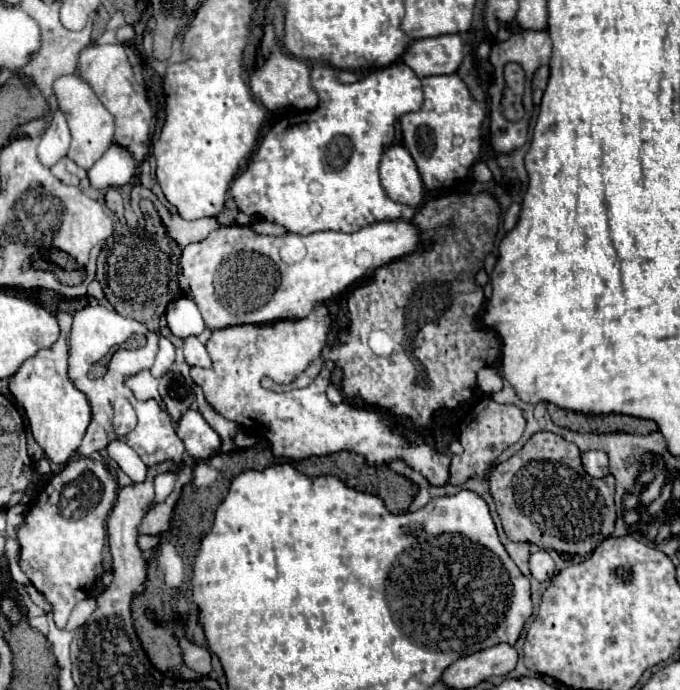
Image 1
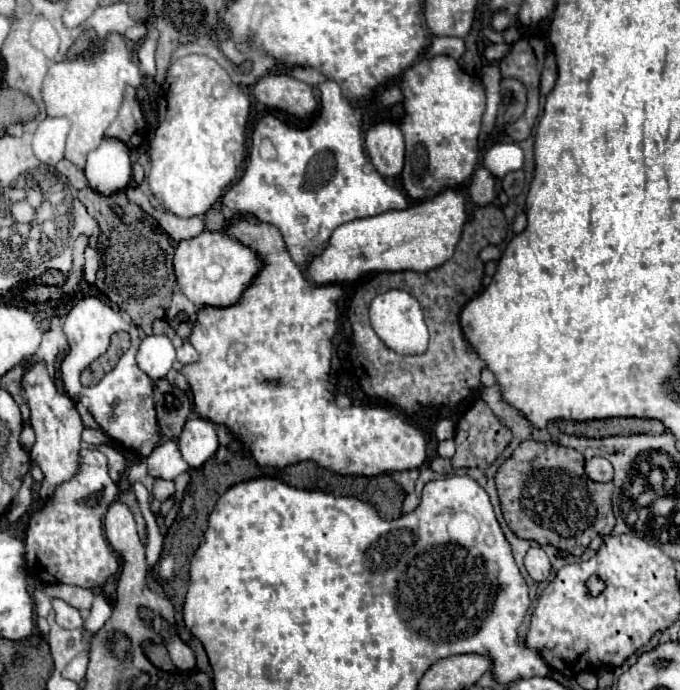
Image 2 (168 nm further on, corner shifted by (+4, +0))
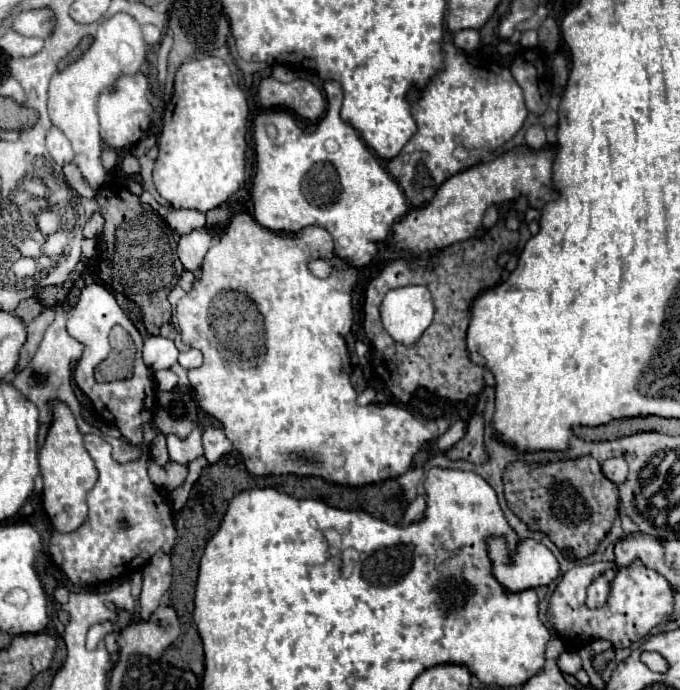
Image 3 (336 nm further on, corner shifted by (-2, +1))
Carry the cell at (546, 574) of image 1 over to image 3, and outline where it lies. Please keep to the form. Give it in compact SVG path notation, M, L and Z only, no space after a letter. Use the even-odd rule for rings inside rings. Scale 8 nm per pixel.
M490 536L490 540L486 540L486 544L488 544L488 558L492 562L494 578L502 584L502 588L506 588L506 592L522 592L528 588L548 586L560 574L558 560L554 558L554 554L544 544L540 544L532 538L520 540L516 544L514 552L508 550L508 544L502 536Z

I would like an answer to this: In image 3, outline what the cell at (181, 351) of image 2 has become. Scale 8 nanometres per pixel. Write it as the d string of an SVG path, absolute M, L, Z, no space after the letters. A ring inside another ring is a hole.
M188 348L186 352L182 352L178 356L178 364L186 370L192 370L192 368L198 368L202 364L202 352L196 350L196 348Z

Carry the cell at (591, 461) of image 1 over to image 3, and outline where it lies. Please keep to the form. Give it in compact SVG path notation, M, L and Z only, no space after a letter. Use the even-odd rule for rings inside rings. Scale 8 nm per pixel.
M610 458L610 460L606 460L602 464L602 472L614 484L622 484L626 480L626 476L628 476L628 464L622 458Z

